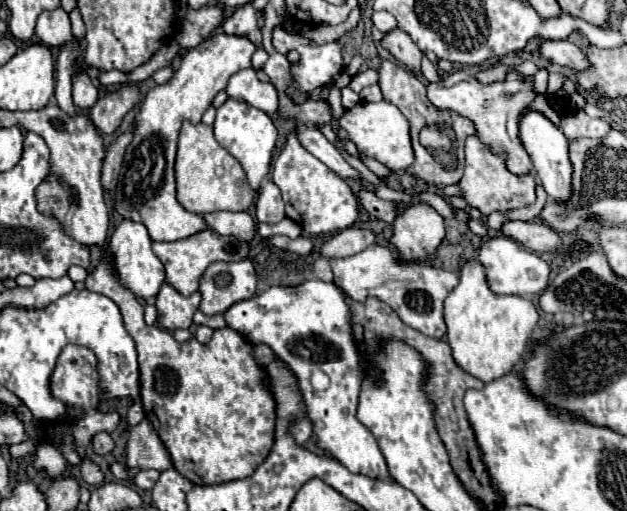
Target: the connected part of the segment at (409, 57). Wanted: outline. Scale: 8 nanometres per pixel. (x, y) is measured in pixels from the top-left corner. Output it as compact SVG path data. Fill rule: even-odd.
M395 28L385 34L383 38L383 48L387 48L407 70L411 70L415 76L421 76L421 58L423 52L403 34L403 30Z

